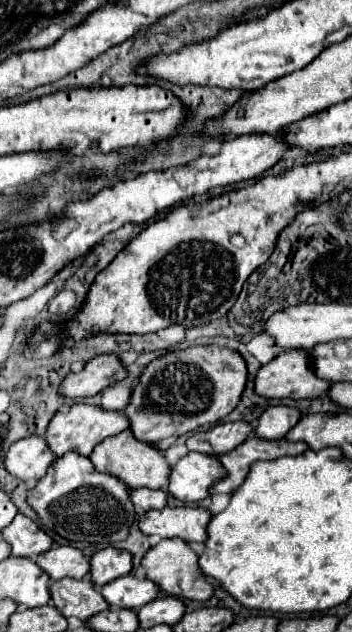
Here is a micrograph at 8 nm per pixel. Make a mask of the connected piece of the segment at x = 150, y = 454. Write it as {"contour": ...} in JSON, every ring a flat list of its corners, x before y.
{"contour":[[123,431,107,441,101,441,97,445,97,449,91,453,91,463,97,471,101,473,109,473,113,477,117,477,119,481,123,481,129,489,139,489,139,487,149,487,149,489,161,489,167,485,167,473,169,473,169,465,165,463,161,451,153,449,151,445,145,445,141,441,135,441,135,437,131,437,129,431]]}

